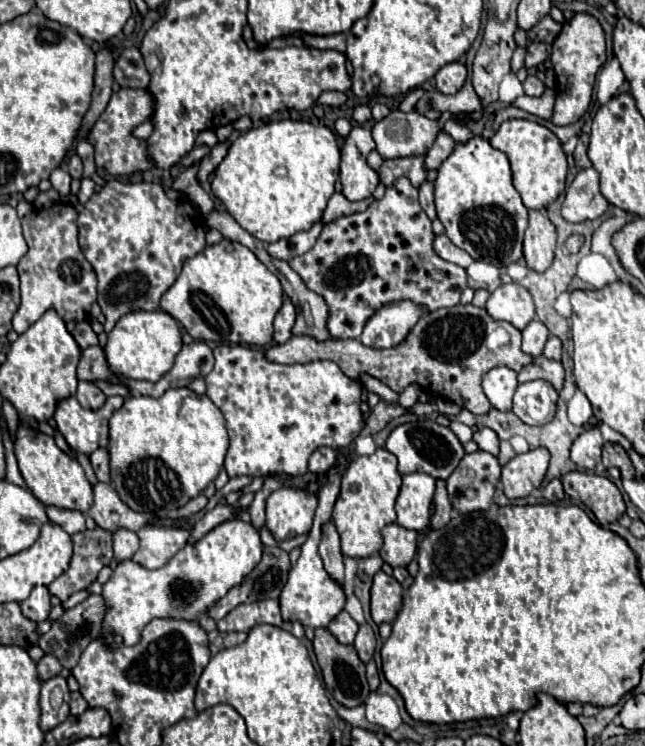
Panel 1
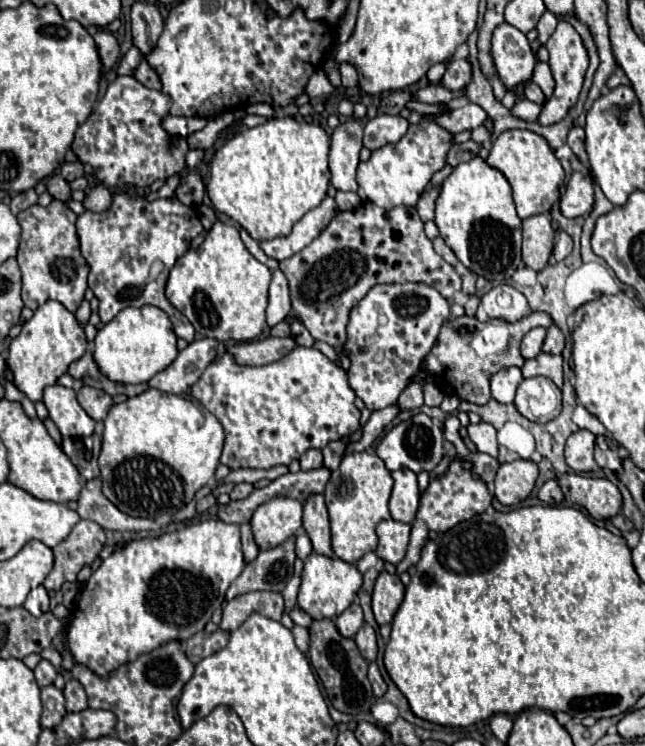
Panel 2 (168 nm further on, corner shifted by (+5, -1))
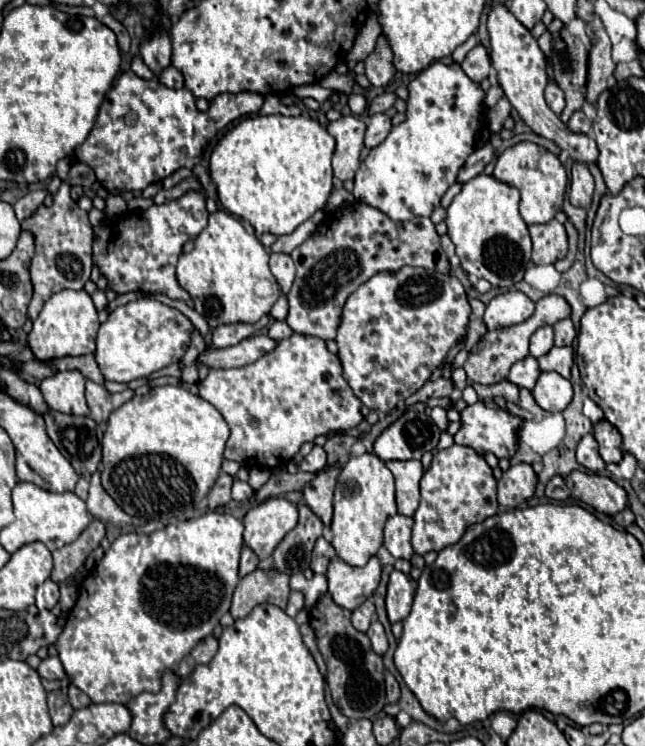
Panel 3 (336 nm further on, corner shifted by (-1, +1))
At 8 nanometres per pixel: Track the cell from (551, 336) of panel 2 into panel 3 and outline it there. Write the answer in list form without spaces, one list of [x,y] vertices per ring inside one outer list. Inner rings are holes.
[[[571,319],[557,321],[553,325],[553,329],[555,329],[555,347],[565,347],[565,345],[573,343],[573,339],[575,339],[575,327],[573,327]]]

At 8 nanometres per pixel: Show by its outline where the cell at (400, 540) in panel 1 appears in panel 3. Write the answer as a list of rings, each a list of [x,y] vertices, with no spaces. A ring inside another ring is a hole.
[[[393,515],[385,523],[385,547],[395,559],[411,559],[411,527],[413,519],[405,515]]]

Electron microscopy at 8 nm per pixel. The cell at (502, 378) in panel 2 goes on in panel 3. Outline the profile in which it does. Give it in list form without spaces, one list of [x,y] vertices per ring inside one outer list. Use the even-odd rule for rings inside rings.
[[[525,357],[523,361],[517,361],[511,371],[509,371],[509,377],[507,381],[511,381],[513,385],[519,385],[519,387],[525,387],[525,389],[533,389],[535,387],[535,381],[539,377],[541,369],[537,365],[537,359],[535,357]]]

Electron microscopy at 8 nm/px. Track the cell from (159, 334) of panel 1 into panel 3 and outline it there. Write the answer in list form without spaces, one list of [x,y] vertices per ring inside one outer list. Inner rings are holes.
[[[141,297],[109,313],[107,321],[99,327],[99,333],[97,333],[95,359],[107,381],[129,383],[133,379],[149,377],[151,373],[175,361],[181,361],[181,357],[189,347],[191,331],[193,331],[193,325],[181,311],[169,305],[163,305],[157,299]],[[139,327],[147,329],[147,335],[143,339],[139,337]]]

